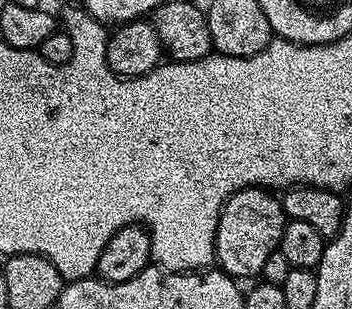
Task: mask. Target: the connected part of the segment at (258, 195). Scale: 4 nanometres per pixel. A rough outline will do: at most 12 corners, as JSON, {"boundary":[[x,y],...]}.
{"boundary":[[262,187],[221,209],[215,257],[236,280],[258,276],[289,220]]}

